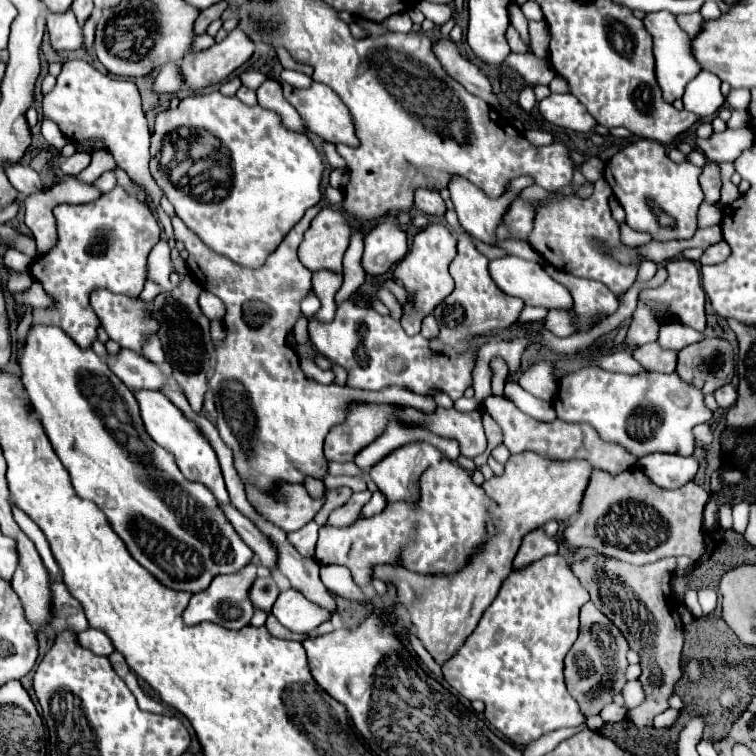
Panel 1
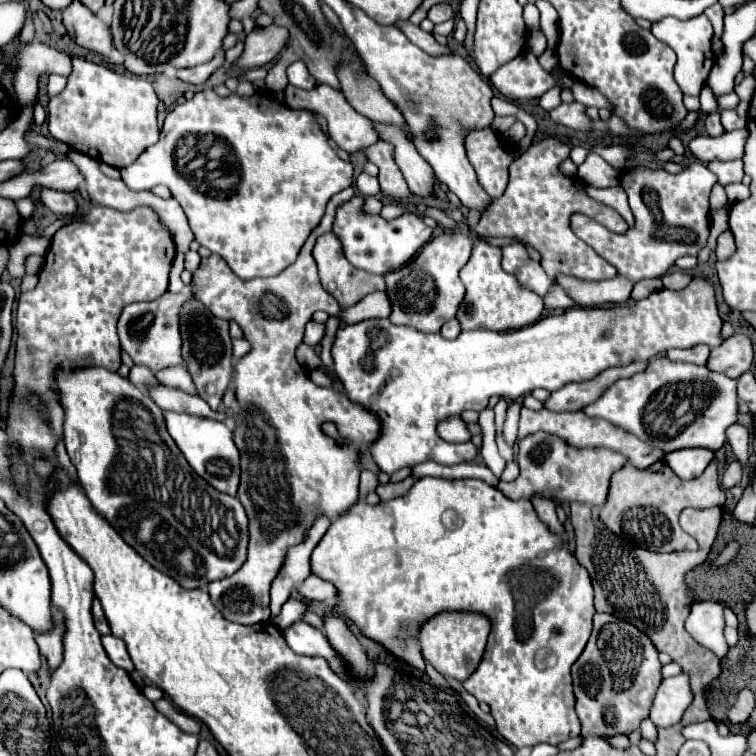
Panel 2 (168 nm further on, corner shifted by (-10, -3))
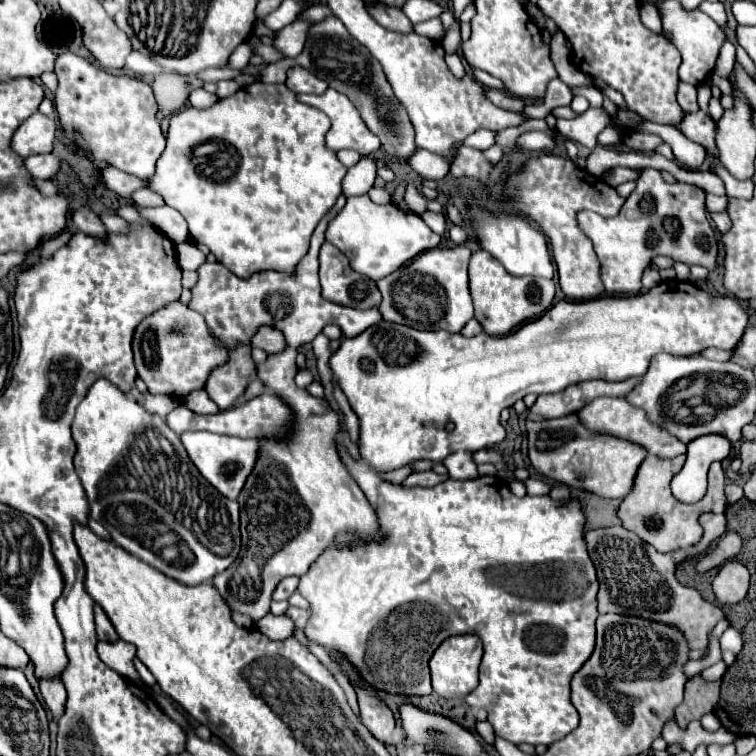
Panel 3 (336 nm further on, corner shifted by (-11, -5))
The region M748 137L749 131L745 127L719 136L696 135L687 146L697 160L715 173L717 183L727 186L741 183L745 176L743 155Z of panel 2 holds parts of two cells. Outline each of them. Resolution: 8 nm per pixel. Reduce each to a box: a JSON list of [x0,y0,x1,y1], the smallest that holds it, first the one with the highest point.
[[688,128,749,164],[707,159,745,186]]

